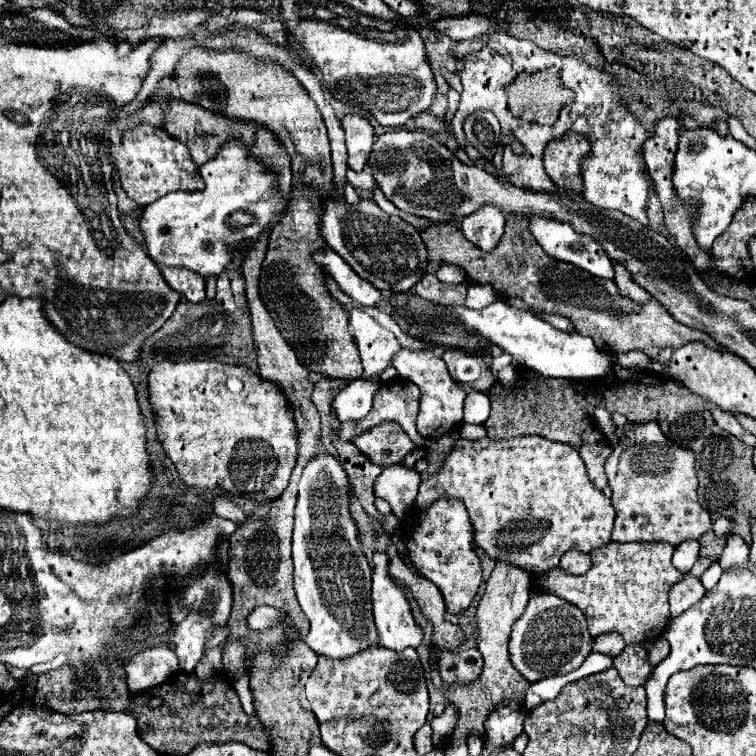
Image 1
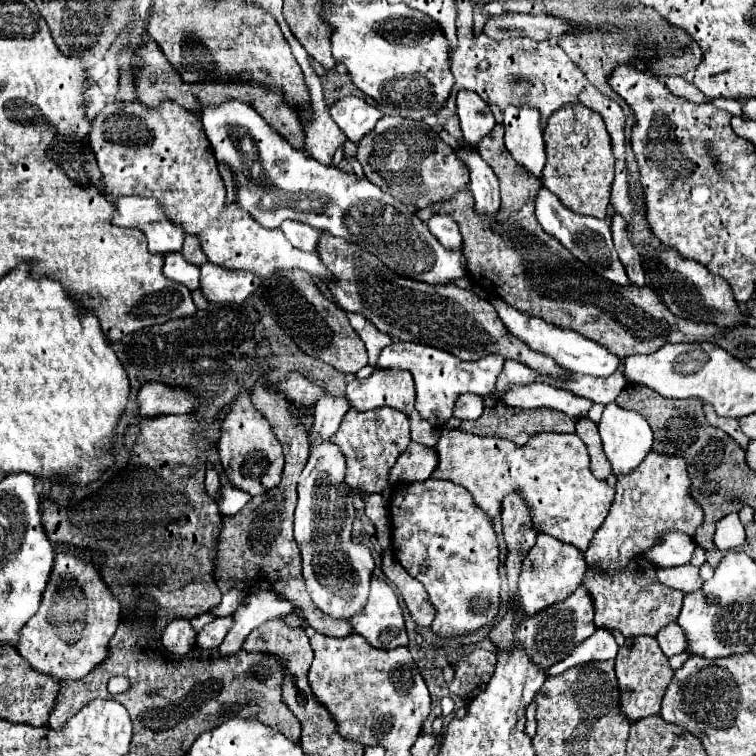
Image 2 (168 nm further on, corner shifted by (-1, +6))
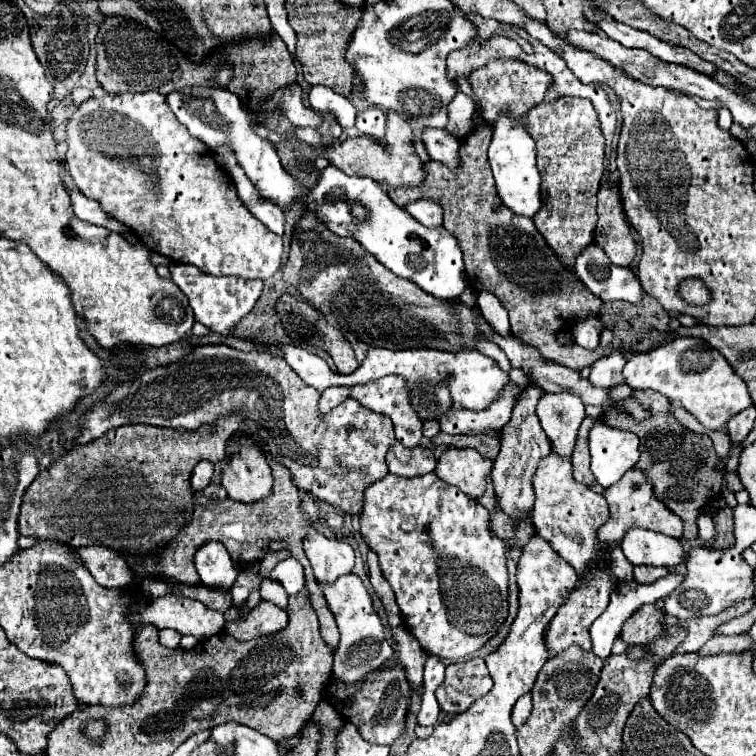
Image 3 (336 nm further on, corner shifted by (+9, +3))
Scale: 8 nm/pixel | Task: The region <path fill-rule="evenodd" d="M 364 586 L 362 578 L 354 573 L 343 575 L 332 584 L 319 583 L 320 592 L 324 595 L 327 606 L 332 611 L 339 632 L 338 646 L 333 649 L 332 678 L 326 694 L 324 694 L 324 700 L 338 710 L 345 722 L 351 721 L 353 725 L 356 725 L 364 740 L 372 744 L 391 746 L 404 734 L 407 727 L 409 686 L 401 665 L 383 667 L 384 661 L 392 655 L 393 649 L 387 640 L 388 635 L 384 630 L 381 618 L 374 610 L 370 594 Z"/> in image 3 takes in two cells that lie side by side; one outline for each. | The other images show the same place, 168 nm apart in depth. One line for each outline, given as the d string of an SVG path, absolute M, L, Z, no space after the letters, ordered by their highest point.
M354 573L343 575L332 584L319 583L320 592L332 611L339 632L338 646L333 649L331 676L335 681L348 685L357 683L383 667L384 661L393 653L385 627L374 610L370 594L364 586L362 578Z
M397 664L389 668L381 667L352 685L337 682L332 677L326 694L324 694L324 700L338 710L338 713L340 713L341 718L345 722L351 721L353 725L356 725L357 730L360 730L360 735L364 740L372 744L388 746L395 743L405 732L407 714L409 712L409 704L407 702L409 699L409 686L404 669L401 668L401 665Z

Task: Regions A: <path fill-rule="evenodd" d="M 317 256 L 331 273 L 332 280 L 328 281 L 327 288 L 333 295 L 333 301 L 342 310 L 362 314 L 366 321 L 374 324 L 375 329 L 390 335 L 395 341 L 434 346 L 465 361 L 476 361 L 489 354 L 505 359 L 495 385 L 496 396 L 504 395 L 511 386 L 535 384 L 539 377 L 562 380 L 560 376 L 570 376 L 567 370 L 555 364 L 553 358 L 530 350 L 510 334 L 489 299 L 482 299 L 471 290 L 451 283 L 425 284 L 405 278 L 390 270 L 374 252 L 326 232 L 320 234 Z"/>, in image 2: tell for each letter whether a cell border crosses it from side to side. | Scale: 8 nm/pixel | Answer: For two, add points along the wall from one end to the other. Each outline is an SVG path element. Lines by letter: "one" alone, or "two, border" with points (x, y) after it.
A: two, border (505, 359), (517, 359), (543, 373), (546, 377)

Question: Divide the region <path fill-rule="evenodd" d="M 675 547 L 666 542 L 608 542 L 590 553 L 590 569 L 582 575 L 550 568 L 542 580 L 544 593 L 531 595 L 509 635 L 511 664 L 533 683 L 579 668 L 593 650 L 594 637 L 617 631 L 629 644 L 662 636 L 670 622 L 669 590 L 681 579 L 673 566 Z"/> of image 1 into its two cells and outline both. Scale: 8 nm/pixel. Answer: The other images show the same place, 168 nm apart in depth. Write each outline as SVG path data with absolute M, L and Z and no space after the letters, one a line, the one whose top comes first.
M608 542L590 553L590 569L582 575L550 568L542 580L544 593L575 604L586 616L591 636L617 631L629 644L647 643L662 636L670 622L669 590L681 579L673 566L675 547L666 542Z
M540 593L531 595L525 610L514 622L508 651L513 668L533 683L551 676L565 675L579 668L593 650L593 640L586 616L578 606L555 594Z

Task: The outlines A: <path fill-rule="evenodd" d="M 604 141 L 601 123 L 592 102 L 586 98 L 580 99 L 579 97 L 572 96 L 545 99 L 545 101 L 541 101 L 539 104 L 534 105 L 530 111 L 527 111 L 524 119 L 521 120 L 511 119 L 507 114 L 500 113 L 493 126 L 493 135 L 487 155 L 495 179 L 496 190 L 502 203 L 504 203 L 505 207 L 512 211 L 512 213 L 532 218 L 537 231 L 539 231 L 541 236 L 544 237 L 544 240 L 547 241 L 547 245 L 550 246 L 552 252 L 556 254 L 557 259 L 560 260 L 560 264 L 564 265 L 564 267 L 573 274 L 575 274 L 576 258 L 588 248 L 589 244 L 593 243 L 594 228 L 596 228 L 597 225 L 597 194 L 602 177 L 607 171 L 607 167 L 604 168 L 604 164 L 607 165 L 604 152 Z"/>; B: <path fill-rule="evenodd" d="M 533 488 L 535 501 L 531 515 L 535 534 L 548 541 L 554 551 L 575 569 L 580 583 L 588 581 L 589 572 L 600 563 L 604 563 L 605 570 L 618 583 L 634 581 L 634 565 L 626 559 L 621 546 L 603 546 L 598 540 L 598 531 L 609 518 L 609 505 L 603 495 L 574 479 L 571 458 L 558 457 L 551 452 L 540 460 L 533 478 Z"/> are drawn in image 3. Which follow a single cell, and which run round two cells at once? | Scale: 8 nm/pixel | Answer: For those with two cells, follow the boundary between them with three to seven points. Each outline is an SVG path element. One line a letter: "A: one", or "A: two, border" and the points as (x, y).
A: two, border (524, 119), (523, 128), (534, 141), (535, 165), (540, 178), (540, 208), (530, 217)
B: one

